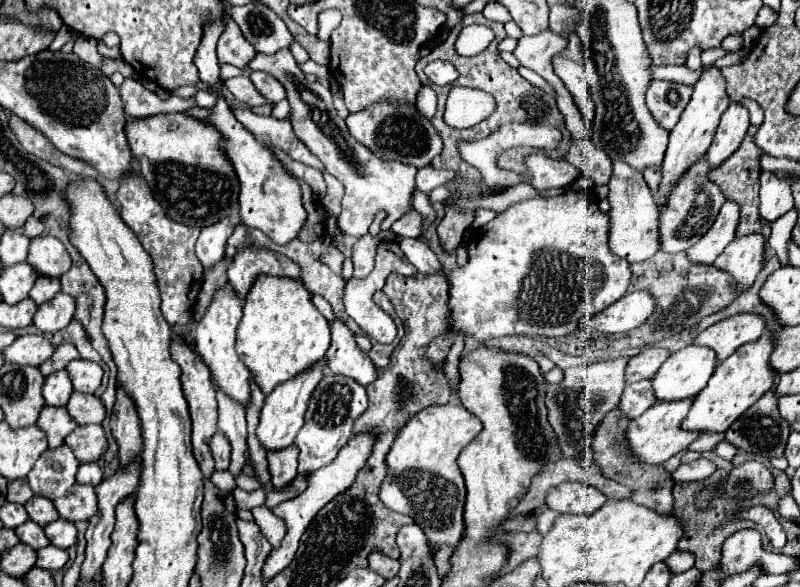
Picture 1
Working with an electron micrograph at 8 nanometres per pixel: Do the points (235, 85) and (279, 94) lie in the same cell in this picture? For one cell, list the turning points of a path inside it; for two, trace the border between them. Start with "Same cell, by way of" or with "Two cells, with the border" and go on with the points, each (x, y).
Two cells, with the border (248, 73), (250, 80), (252, 81), (252, 84), (254, 84), (254, 86), (256, 87), (256, 90), (266, 100), (269, 100), (269, 103)

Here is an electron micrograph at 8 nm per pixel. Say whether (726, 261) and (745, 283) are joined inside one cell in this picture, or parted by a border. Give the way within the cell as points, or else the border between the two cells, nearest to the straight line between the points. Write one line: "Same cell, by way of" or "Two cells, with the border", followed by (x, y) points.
Same cell, by way of (739, 271)

